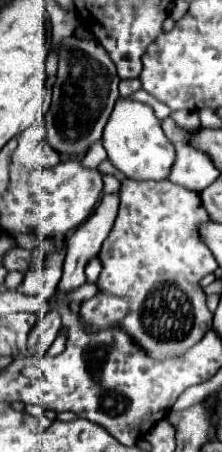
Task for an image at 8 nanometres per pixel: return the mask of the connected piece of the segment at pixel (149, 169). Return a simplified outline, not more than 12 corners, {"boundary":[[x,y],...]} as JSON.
{"boundary":[[119,97],[103,131],[115,169],[167,179],[175,149],[145,103]]}

